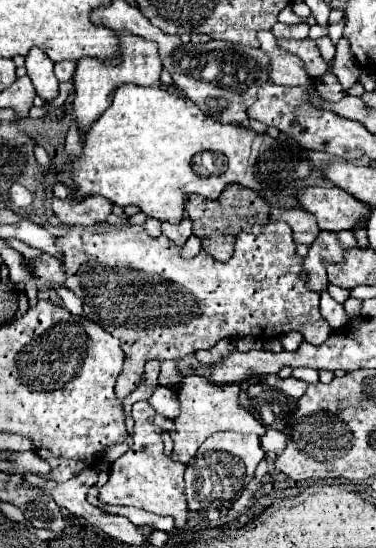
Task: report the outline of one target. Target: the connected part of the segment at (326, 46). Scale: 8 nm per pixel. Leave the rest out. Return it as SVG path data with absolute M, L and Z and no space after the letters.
M321 37L321 39L317 39L315 43L317 43L317 47L319 47L321 57L323 57L325 61L333 61L333 57L335 57L335 47L333 47L331 39L329 39L329 37Z

